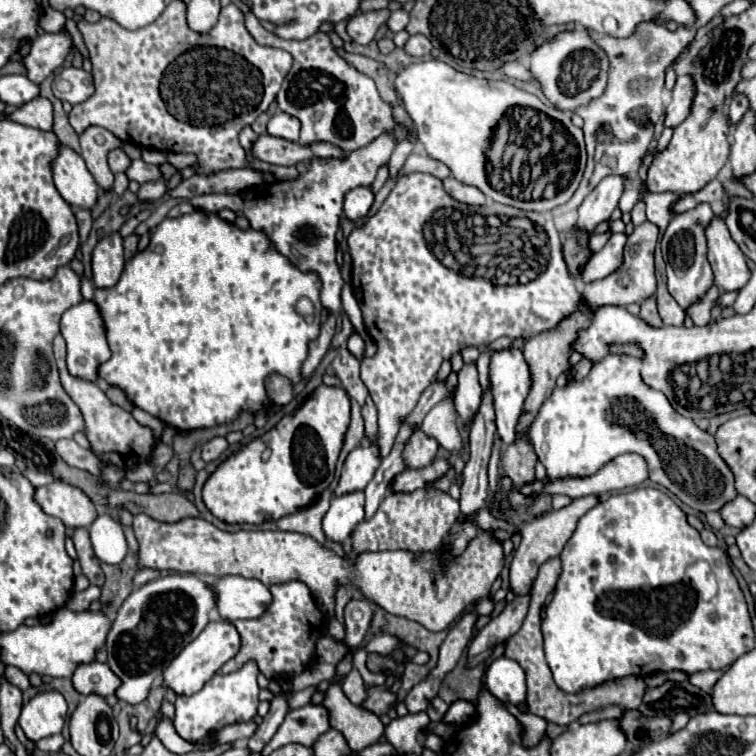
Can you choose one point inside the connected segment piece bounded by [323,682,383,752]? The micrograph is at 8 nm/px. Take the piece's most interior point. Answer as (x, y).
(362, 727)

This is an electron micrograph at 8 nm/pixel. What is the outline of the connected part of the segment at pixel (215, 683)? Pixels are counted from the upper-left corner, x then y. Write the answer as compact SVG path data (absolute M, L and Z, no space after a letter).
M247 662L243 668L231 674L221 674L217 672L205 688L195 692L193 696L177 696L175 702L175 730L181 738L199 742L205 738L209 730L219 730L229 724L239 724L239 722L251 722L257 716L257 706L259 706L259 686L257 686L257 674L259 668L255 662Z

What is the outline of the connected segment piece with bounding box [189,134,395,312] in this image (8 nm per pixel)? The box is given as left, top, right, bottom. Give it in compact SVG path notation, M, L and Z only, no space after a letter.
M383 134L373 140L367 148L355 150L347 154L347 160L311 160L309 172L301 174L297 180L281 182L275 180L271 184L259 186L259 192L247 194L201 194L193 196L189 202L197 210L219 212L219 208L241 210L243 216L251 222L251 228L263 230L275 248L287 256L297 268L313 270L321 276L323 290L321 302L329 312L337 312L341 308L341 288L343 278L337 266L337 246L335 234L339 228L339 218L343 214L345 194L357 186L371 186L379 166L389 162L389 156L395 148L393 134Z

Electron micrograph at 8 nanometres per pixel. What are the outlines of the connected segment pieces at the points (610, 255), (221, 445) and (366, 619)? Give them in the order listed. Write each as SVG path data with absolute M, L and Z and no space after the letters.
M613 234L609 238L609 242L603 246L601 252L597 252L591 262L587 264L585 272L583 272L583 282L593 282L599 278L607 278L609 274L613 274L621 264L623 264L623 248L627 242L627 234Z
M213 438L213 440L209 440L207 444L203 444L201 458L203 458L205 462L213 462L213 460L217 460L227 448L229 448L229 444L227 444L225 438Z
M351 600L345 606L345 628L347 628L345 644L351 650L363 642L371 618L373 618L373 606L367 604L367 600Z

